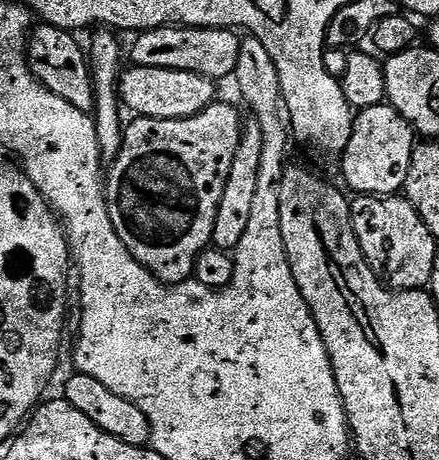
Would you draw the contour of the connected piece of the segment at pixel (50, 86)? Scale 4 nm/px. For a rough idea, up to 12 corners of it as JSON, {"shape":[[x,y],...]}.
{"shape":[[49,23],[27,40],[29,72],[92,112],[93,72],[78,36]]}

